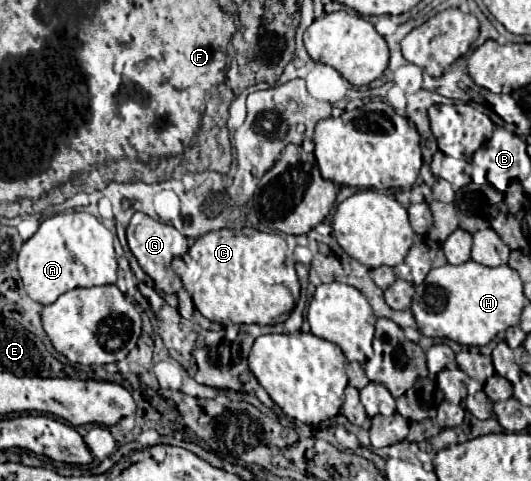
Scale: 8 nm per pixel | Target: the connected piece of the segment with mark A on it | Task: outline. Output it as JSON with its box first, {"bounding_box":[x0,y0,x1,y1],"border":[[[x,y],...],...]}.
{"bounding_box":[17,212,117,306],"border":[[[89,212],[49,216],[23,244],[17,258],[17,268],[27,296],[43,306],[53,304],[63,292],[73,288],[115,284],[117,258],[113,250],[113,234]]]}

